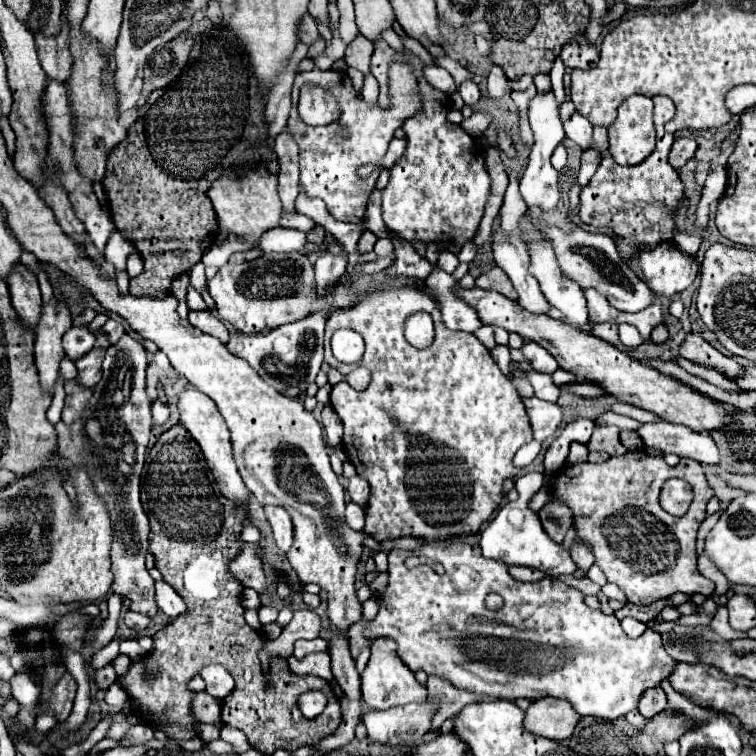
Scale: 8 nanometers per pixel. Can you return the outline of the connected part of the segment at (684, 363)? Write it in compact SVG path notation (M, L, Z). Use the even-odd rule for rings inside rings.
M680 355L676 356L675 360L677 364L684 368L687 372L703 378L713 385L721 387L727 391L744 391L734 381L724 377L715 370L708 369L702 365L694 364Z

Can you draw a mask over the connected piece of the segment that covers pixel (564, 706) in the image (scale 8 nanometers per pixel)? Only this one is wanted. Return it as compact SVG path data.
M546 696L534 700L524 712L524 730L534 736L560 742L572 734L578 720L580 716L574 714L570 702Z

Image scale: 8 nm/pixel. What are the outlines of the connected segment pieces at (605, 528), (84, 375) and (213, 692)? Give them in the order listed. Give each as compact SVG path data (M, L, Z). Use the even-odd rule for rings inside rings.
M630 450L624 456L612 456L610 460L602 464L582 462L574 466L564 466L554 476L552 484L552 496L560 502L564 502L572 514L574 514L574 530L582 538L584 544L592 548L594 564L606 574L608 582L616 584L632 604L652 604L654 600L666 598L674 592L682 594L704 594L706 598L714 594L714 582L704 578L696 568L696 532L706 518L706 504L712 498L712 488L708 486L702 466L694 460L682 458L680 464L668 466L664 458L652 458L644 450ZM680 478L692 486L694 500L688 508L688 512L680 518L668 514L660 506L660 488L666 480Z
M96 330L94 336L96 336L94 348L92 348L86 356L82 356L82 358L76 362L78 382L82 382L82 386L88 386L88 388L92 388L92 386L100 380L104 352L106 352L106 348L110 346L110 342L108 342L108 338L106 338L106 334L104 334L102 330Z
M210 664L206 666L200 676L204 678L206 682L206 692L210 696L216 696L216 698L226 698L232 690L234 690L234 678L232 674L220 666L220 664Z

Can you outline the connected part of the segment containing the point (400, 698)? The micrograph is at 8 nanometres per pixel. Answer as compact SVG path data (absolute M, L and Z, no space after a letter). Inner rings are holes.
M380 638L372 646L372 656L362 672L362 700L376 710L386 710L394 706L404 706L410 702L426 702L426 686L418 684L414 672L394 654L394 642Z

